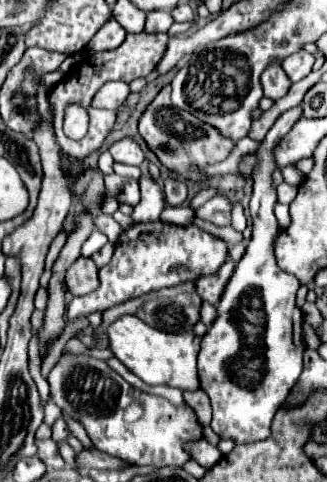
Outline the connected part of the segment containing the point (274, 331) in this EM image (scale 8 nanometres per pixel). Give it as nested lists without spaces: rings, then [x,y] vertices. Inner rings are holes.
[[[301,105],[281,113],[257,151],[261,161],[253,175],[253,197],[249,203],[253,239],[225,287],[217,305],[219,317],[201,339],[197,357],[201,389],[209,395],[213,407],[211,429],[221,439],[233,439],[235,443],[253,443],[269,437],[271,419],[285,403],[289,389],[293,389],[303,369],[303,313],[295,303],[295,293],[301,283],[297,277],[279,269],[273,255],[273,237],[279,227],[273,215],[277,193],[271,187],[271,173],[275,171],[271,149],[289,133],[301,115]]]

